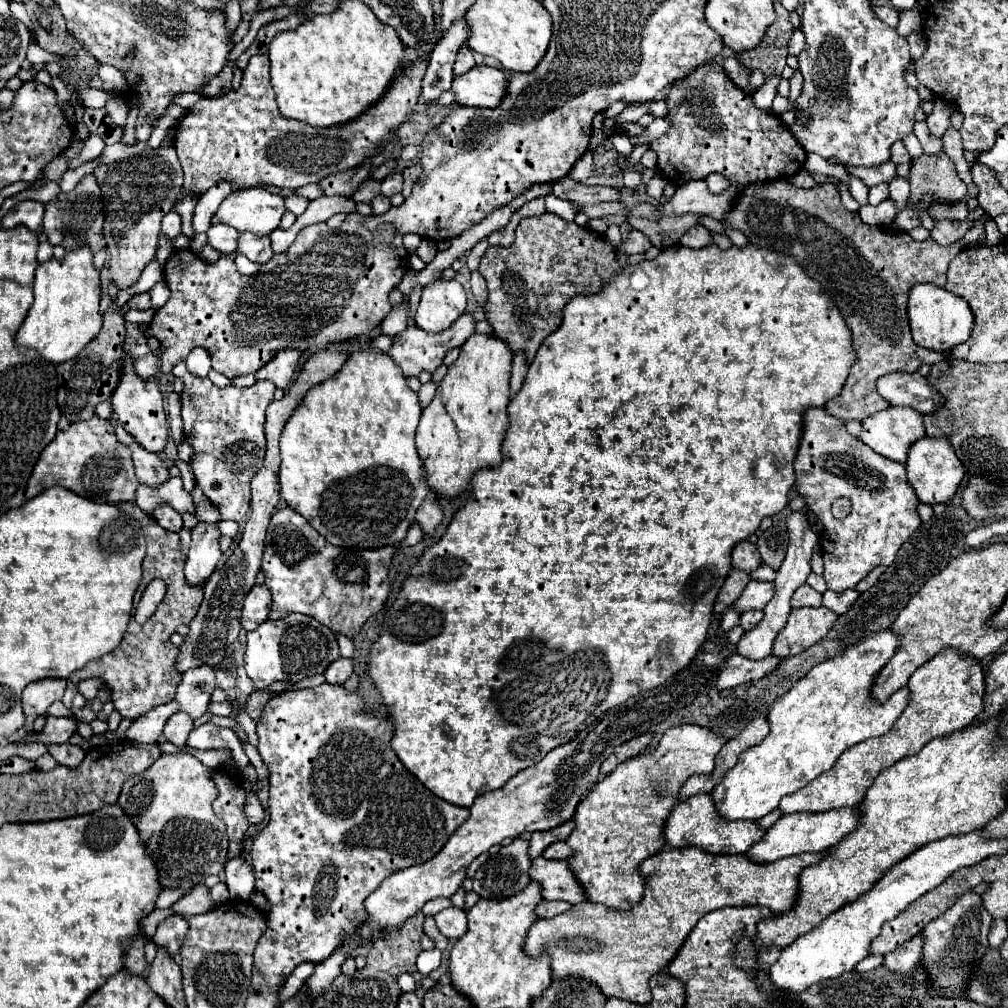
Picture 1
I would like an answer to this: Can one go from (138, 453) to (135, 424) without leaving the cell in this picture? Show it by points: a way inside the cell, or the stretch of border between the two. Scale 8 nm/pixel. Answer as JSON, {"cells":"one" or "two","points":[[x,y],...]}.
{"cells":"two","points":[[113,417],[116,417],[118,422],[148,452],[156,453]]}

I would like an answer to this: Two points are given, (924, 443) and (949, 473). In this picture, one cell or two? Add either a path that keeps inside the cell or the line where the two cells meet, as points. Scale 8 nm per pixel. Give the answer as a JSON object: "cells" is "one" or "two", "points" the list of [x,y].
{"cells":"one","points":[[918,459],[944,476]]}

